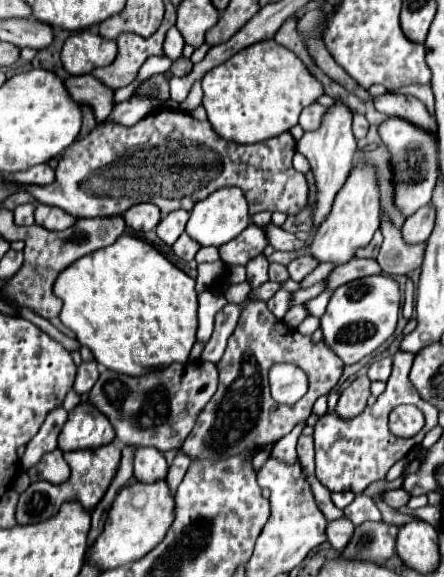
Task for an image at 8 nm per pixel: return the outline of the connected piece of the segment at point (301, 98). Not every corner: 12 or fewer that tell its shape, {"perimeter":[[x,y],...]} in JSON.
{"perimeter":[[274,40],[202,78],[218,136],[256,144],[298,124],[322,84]]}

